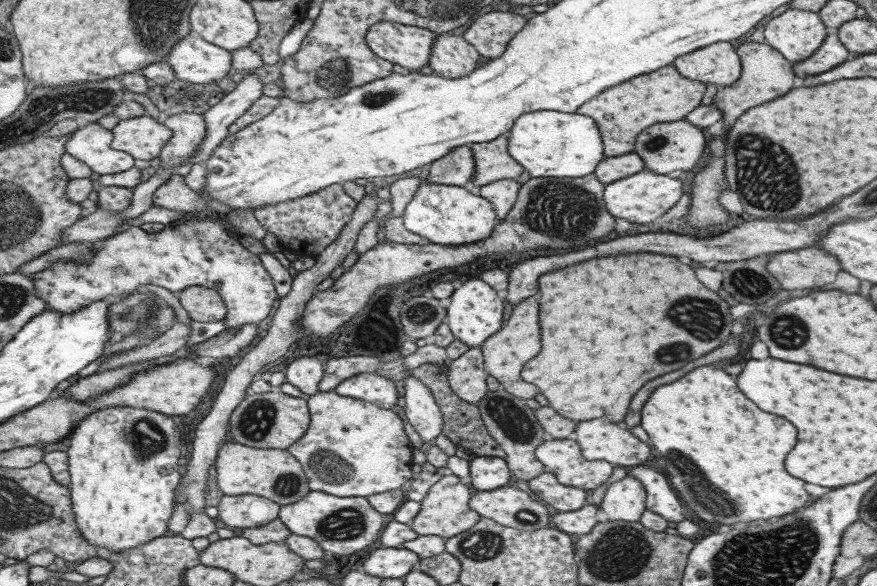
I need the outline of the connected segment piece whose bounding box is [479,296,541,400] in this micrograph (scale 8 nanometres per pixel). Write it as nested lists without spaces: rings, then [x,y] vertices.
[[[529,296],[519,302],[509,315],[505,326],[489,336],[479,346],[482,352],[483,368],[489,376],[496,378],[500,388],[520,399],[529,400],[538,393],[537,386],[521,380],[521,367],[539,352],[539,326],[537,326],[537,296]]]

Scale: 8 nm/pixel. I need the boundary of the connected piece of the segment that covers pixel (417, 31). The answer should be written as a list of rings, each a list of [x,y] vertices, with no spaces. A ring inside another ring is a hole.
[[[379,21],[369,27],[365,44],[371,53],[391,64],[410,70],[420,69],[429,62],[435,33],[426,28]]]

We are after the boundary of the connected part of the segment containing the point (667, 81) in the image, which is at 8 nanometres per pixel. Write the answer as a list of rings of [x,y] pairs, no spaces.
[[[671,64],[658,68],[657,72],[639,76],[631,82],[605,88],[601,96],[595,96],[593,100],[581,104],[581,108],[577,108],[577,114],[593,118],[603,142],[605,156],[621,156],[633,150],[635,136],[647,126],[655,122],[673,122],[684,118],[700,104],[704,90],[703,83],[681,76]]]

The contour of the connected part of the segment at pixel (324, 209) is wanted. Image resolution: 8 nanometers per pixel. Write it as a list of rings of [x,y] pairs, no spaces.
[[[332,184],[299,200],[255,208],[253,215],[265,232],[269,231],[277,238],[282,249],[289,250],[296,257],[313,257],[339,236],[343,226],[349,222],[355,204],[340,184]]]

